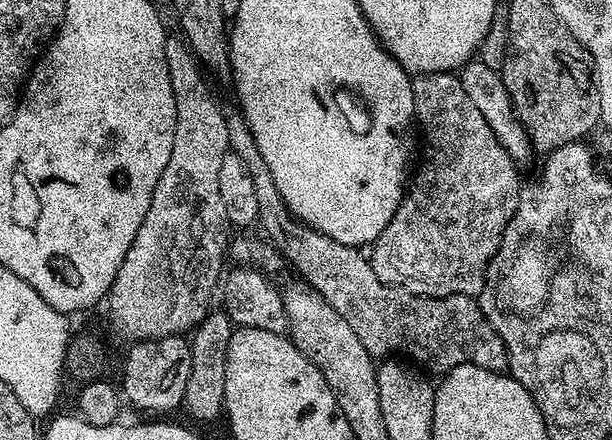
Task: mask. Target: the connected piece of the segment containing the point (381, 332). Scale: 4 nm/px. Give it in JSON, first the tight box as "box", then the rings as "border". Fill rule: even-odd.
{"box":[226,113,507,376],"border":[[[233,113],[226,114],[230,149],[240,156],[256,187],[257,225],[266,229],[265,237],[279,255],[298,269],[302,277],[299,279],[305,280],[336,308],[336,312],[340,312],[340,316],[344,316],[344,320],[348,320],[352,332],[360,336],[360,344],[364,344],[375,359],[401,356],[437,376],[444,376],[452,368],[464,364],[499,372],[507,369],[506,342],[500,340],[492,324],[488,324],[473,297],[453,294],[447,298],[423,298],[399,286],[387,286],[376,276],[369,258],[361,254],[359,247],[340,244],[340,240],[332,240],[295,218],[284,200],[280,200],[272,172],[268,172],[268,164],[264,164],[245,118],[241,113]]]}

